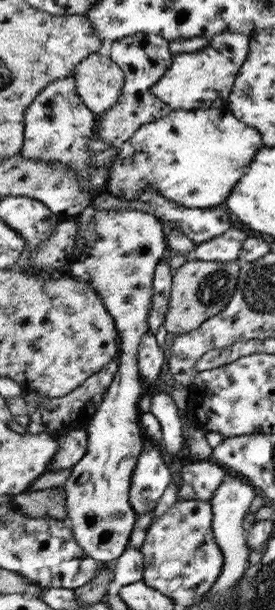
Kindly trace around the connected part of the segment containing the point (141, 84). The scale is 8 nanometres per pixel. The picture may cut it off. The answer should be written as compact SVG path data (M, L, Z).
M142 32L113 42L109 57L118 62L122 68L125 74L125 87L122 88L122 95L118 99L118 103L109 112L97 115L96 139L112 143L113 147L118 149L142 125L153 123L172 112L171 106L154 94L153 87L166 75L165 65L169 67L174 59L165 38L158 34Z

